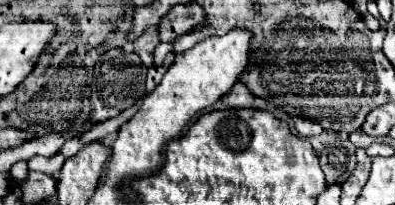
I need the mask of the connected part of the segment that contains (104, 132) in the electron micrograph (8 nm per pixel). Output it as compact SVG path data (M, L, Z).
M136 103L129 109L121 112L117 117L95 124L89 131L86 131L78 141L84 145L92 142L100 142L111 148L117 138L120 126L130 120L140 107L141 104Z

